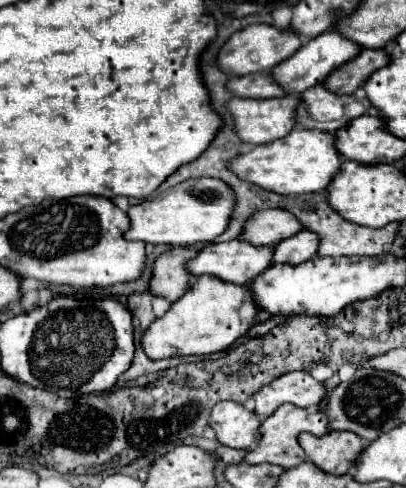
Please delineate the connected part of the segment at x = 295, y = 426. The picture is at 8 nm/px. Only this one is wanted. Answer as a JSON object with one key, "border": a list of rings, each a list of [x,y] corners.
{"border":[[[284,404],[282,408],[278,408],[270,418],[266,418],[260,424],[260,432],[258,432],[260,436],[258,436],[254,448],[246,450],[244,462],[248,462],[248,464],[270,462],[270,464],[276,464],[276,466],[286,468],[286,470],[298,466],[300,462],[306,460],[306,454],[302,452],[302,448],[298,446],[298,440],[296,440],[300,432],[310,432],[310,434],[324,436],[326,432],[330,432],[326,416],[322,416],[320,410],[304,410],[304,408],[296,408],[292,404]]]}

